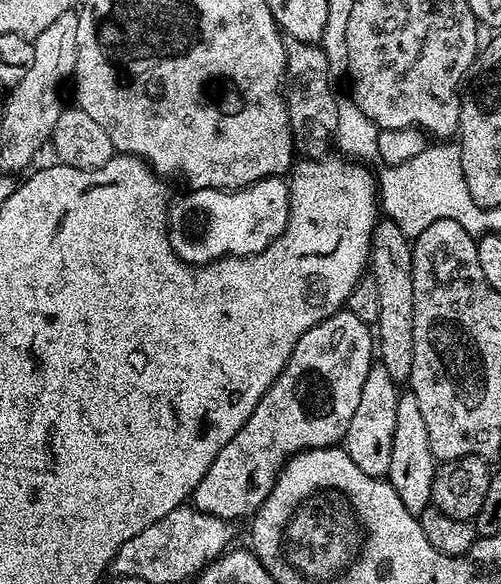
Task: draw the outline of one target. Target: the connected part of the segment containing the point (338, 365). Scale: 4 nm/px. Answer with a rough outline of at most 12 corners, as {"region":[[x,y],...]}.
{"region":[[346,309],[306,329],[191,506],[247,520],[343,440],[374,362]]}

